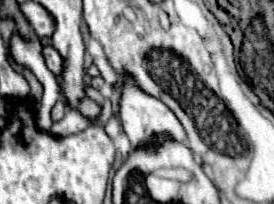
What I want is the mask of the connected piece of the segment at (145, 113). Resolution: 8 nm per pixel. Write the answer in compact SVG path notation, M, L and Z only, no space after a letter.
M124 76L122 80L122 96L120 96L120 120L122 120L122 128L128 134L132 146L142 146L148 138L160 136L160 138L174 138L174 140L186 140L184 128L180 124L180 120L174 116L174 112L158 98L142 92L142 88L138 88L138 82L132 76Z

